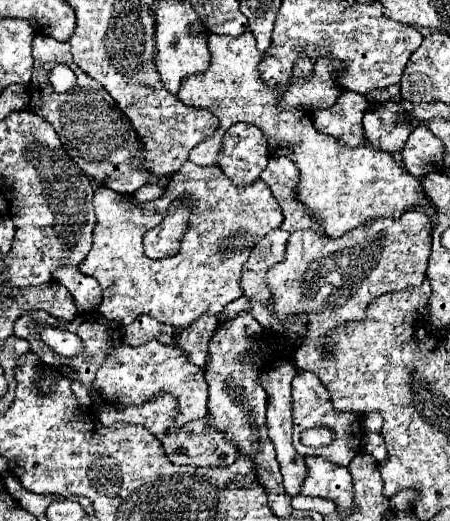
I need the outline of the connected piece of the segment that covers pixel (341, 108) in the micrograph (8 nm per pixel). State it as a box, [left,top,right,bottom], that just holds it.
[312,90,368,148]

